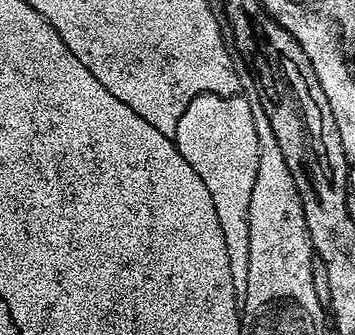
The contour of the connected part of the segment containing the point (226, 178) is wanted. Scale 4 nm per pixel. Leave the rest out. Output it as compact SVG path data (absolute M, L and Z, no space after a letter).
M202 93L200 97L194 97L189 107L185 107L185 115L181 115L173 138L185 163L189 163L189 167L193 167L197 175L201 175L201 183L205 183L206 189L209 190L209 199L213 199L213 207L217 211L217 223L221 223L221 235L225 235L225 251L229 251L229 271L233 271L233 291L235 298L241 303L245 299L249 275L249 198L253 195L253 183L257 180L259 154L257 131L253 127L253 119L257 113L252 102L248 101L243 95L222 97Z

